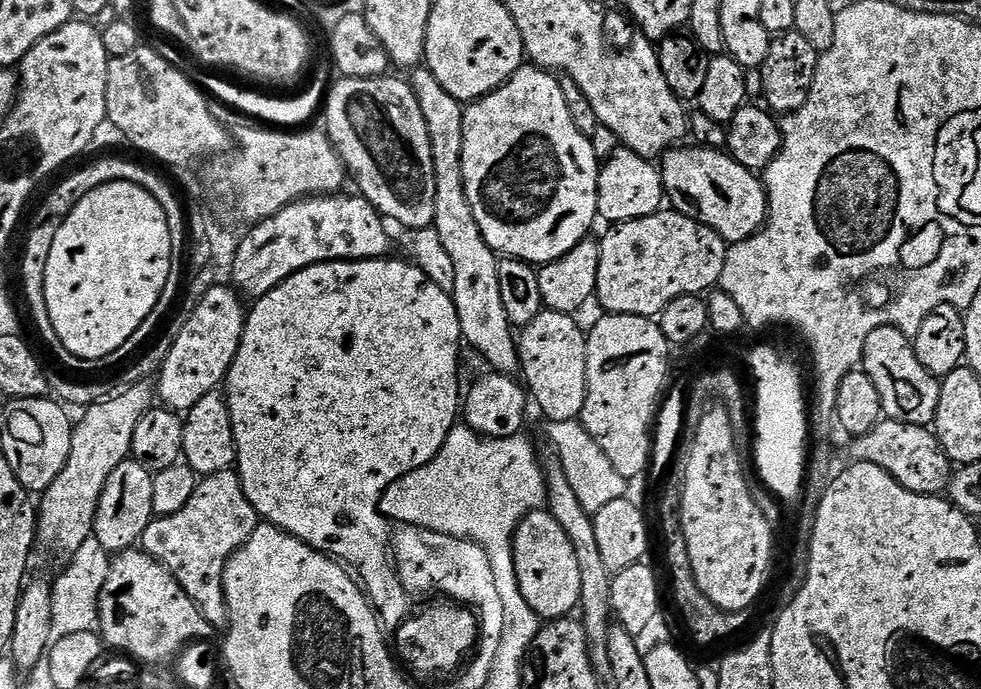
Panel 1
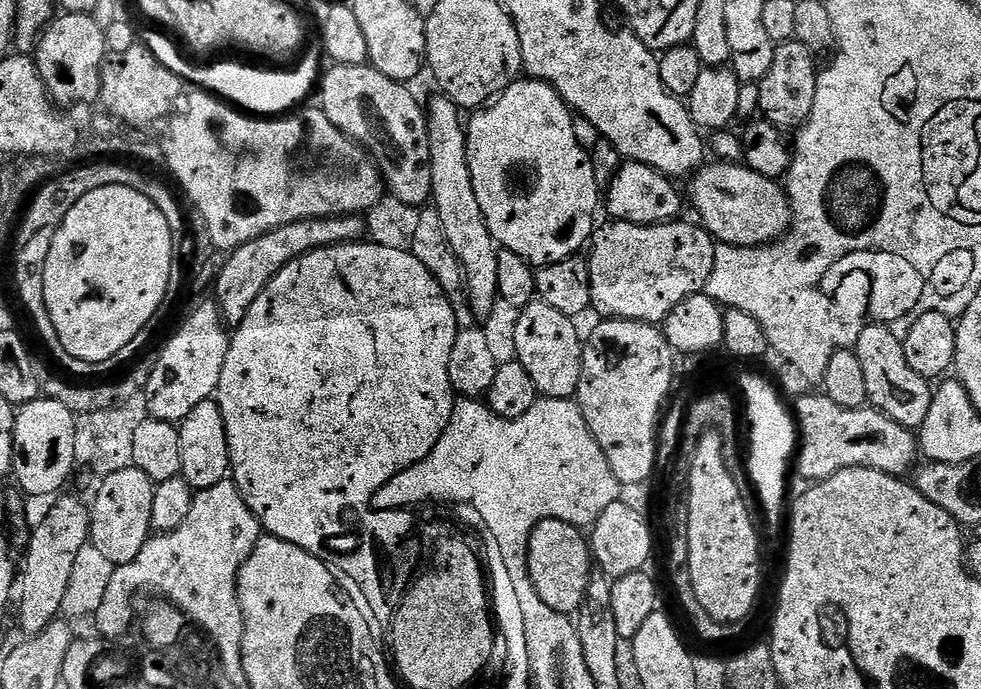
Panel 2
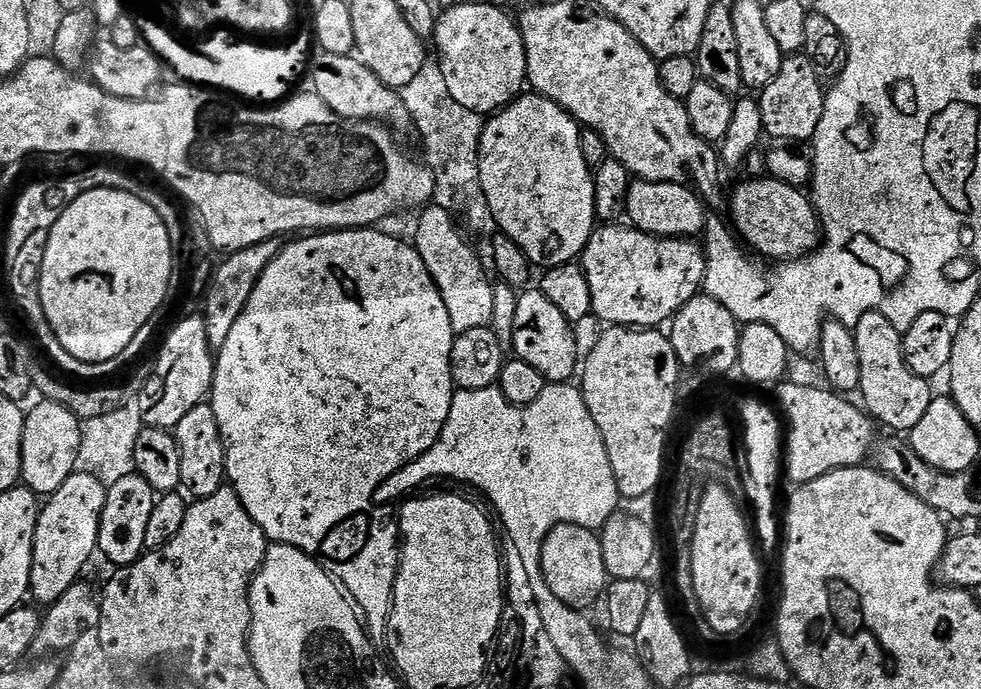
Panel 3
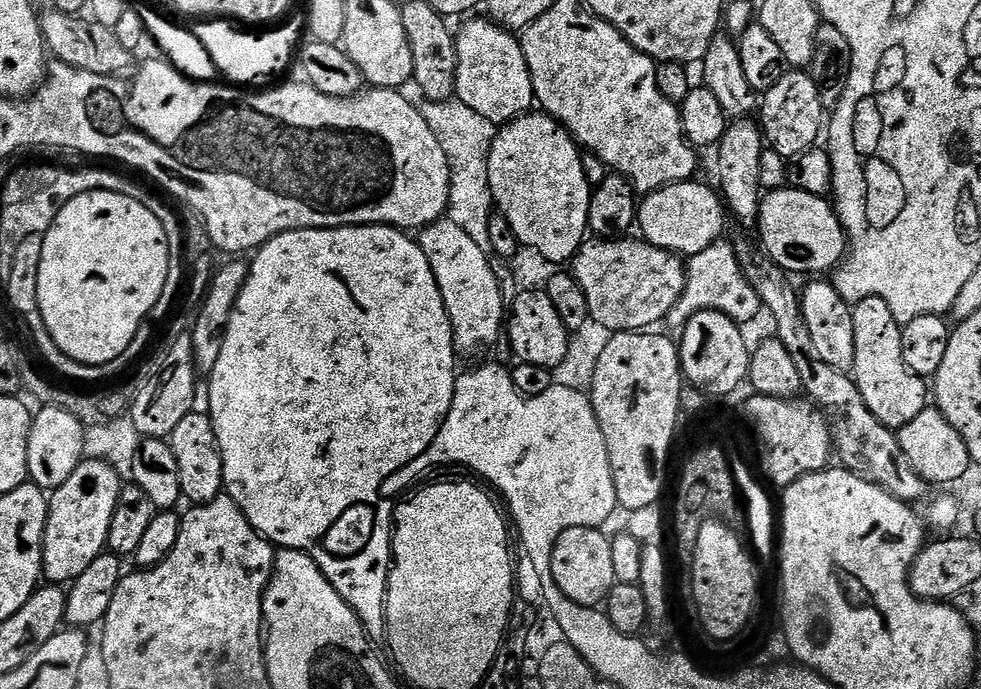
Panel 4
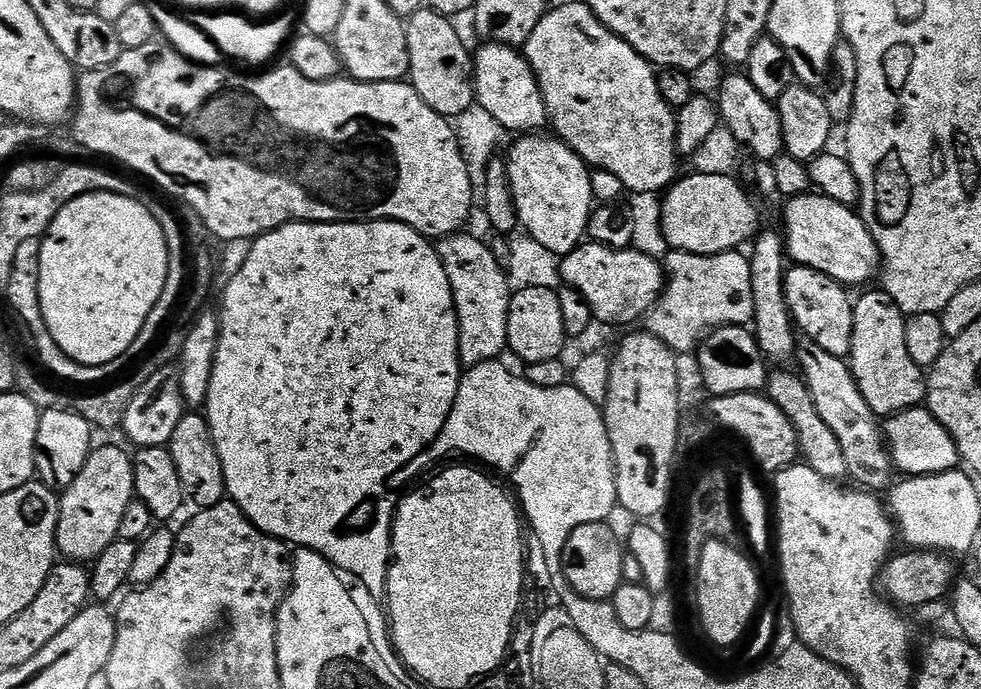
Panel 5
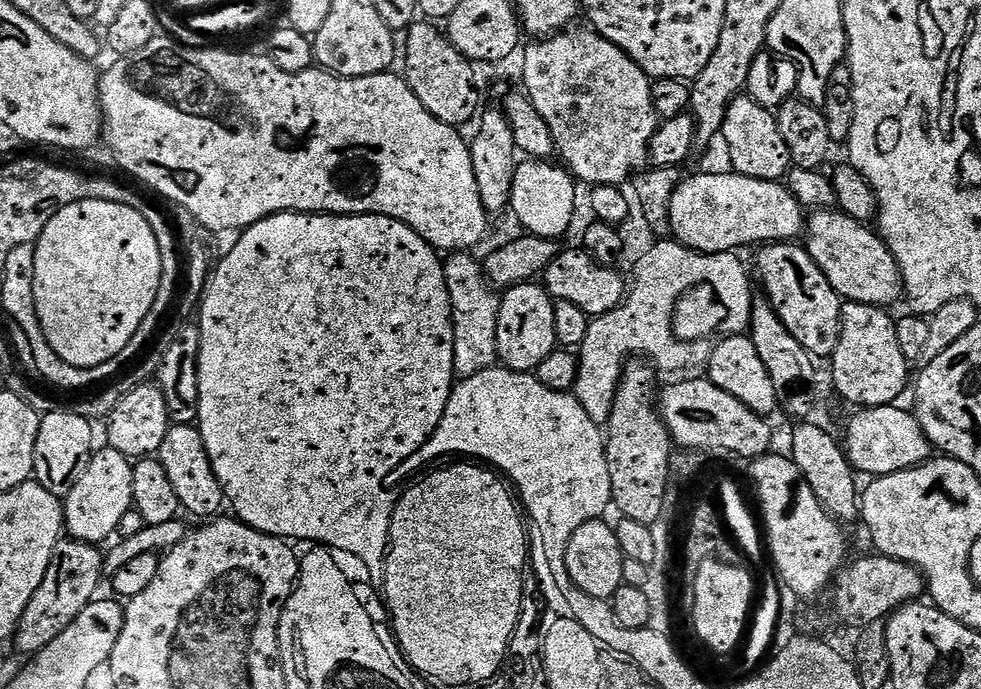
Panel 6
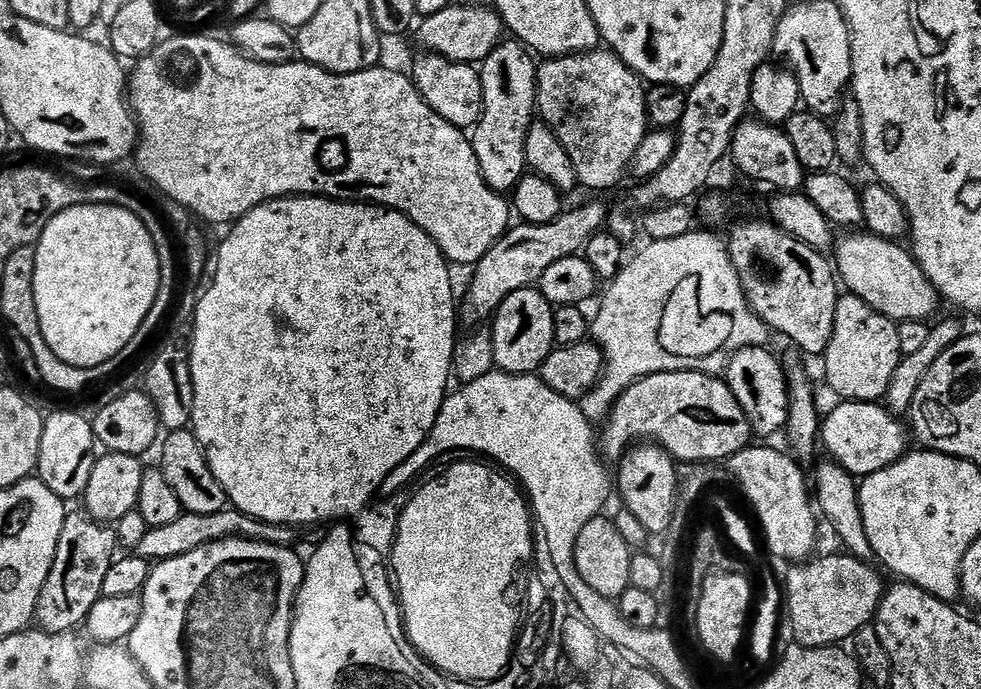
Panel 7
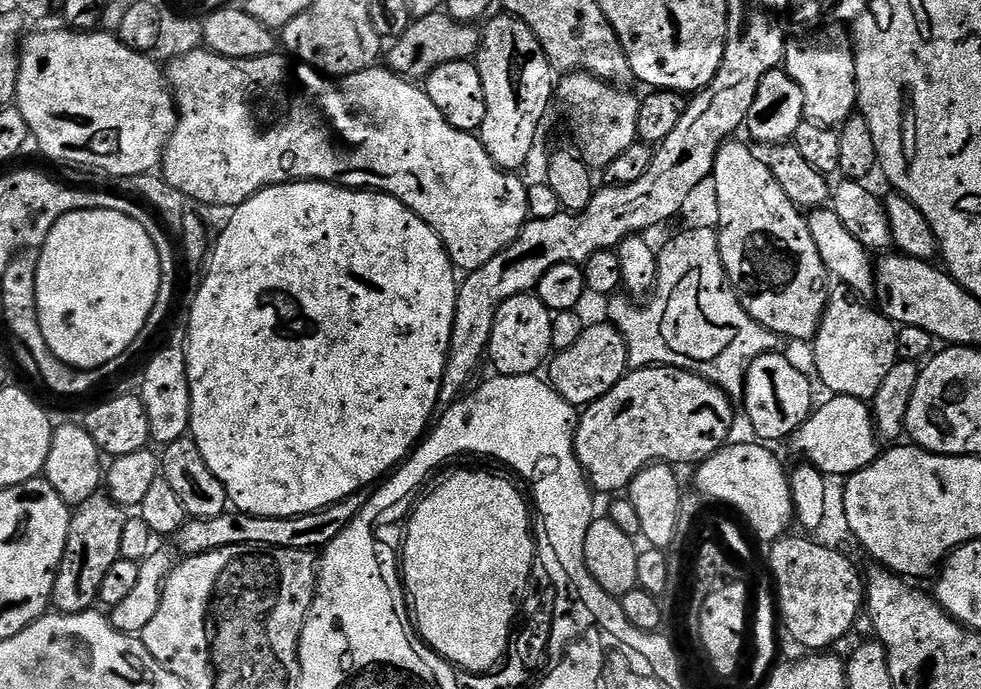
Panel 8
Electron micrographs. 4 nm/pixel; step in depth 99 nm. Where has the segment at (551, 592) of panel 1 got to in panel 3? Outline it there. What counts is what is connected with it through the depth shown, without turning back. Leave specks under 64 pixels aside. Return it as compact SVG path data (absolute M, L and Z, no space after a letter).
M559 524L550 530L550 534L546 534L540 565L546 586L550 586L554 598L562 598L566 606L577 610L588 610L584 608L599 600L601 603L610 583L599 535L593 529L577 524Z

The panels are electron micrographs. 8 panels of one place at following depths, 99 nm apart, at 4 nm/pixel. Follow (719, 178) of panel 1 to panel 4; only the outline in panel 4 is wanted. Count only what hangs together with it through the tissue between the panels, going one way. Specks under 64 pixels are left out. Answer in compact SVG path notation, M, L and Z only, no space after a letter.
M791 186L769 191L761 199L758 235L763 251L768 253L768 257L779 268L789 274L831 273L840 267L850 248L850 241L835 207L823 196L815 196L806 190L798 190Z

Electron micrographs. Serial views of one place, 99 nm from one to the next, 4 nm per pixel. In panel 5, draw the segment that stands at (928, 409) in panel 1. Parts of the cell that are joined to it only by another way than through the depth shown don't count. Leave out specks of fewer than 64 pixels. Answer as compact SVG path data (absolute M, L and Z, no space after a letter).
M883 290L868 292L852 306L852 351L850 367L862 398L877 417L887 418L904 412L907 408L918 408L926 400L926 372L910 358L906 350L905 313Z

